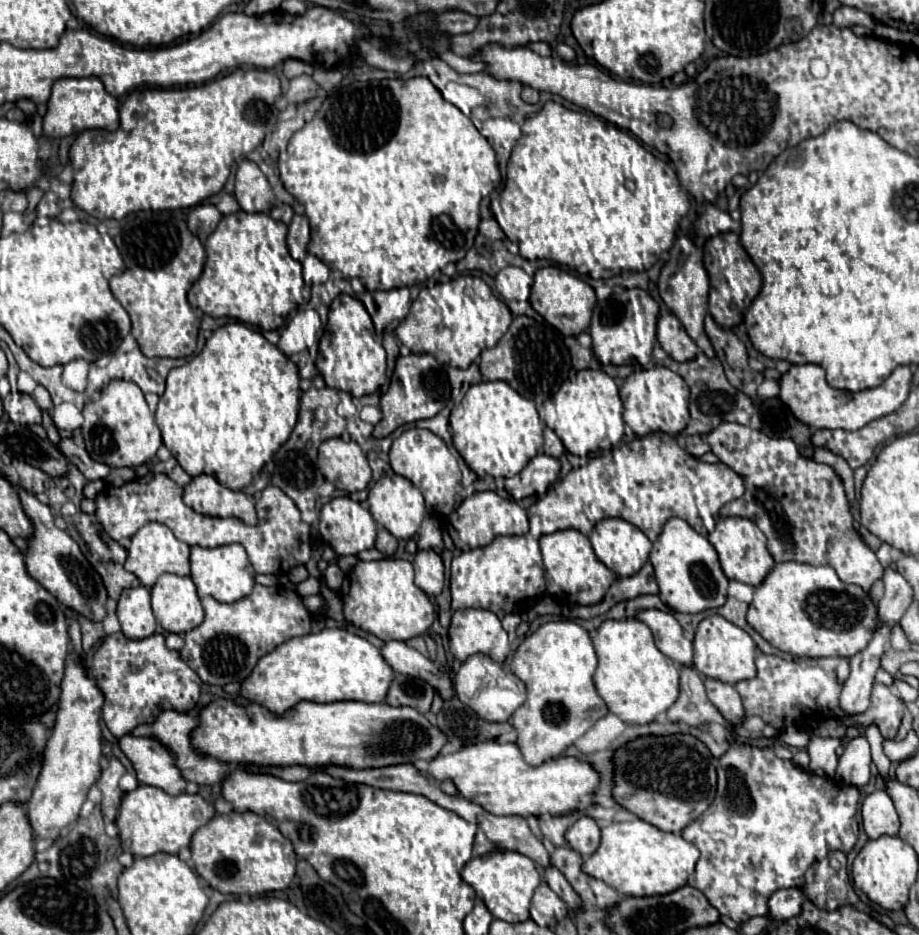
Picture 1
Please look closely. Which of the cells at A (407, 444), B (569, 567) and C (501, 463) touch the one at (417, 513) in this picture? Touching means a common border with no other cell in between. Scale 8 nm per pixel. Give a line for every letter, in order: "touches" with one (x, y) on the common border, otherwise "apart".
A: touches (415, 486)
B: apart
C: apart

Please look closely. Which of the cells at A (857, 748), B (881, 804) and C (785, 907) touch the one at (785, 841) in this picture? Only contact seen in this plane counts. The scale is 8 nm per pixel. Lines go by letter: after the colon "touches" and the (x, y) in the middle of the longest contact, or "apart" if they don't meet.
A: touches (848, 784)
B: touches (859, 810)
C: touches (778, 890)

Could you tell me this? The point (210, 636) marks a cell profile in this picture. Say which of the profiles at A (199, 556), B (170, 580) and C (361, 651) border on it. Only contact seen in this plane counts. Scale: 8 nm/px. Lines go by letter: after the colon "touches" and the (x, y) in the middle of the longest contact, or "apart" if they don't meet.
A: touches (228, 602)
B: touches (201, 621)
C: touches (272, 650)

